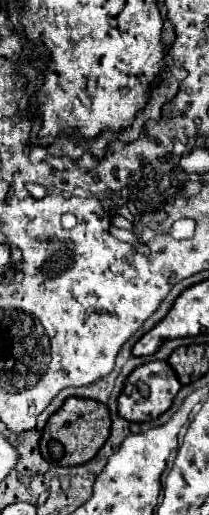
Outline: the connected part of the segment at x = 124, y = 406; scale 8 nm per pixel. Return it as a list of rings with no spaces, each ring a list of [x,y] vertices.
[[[166,360],[144,362],[126,378],[122,394],[118,396],[118,412],[120,416],[124,416],[124,420],[130,420],[130,422],[154,420],[172,406],[172,400],[180,388],[182,384]]]

